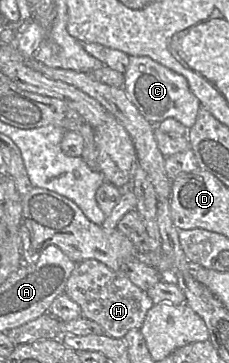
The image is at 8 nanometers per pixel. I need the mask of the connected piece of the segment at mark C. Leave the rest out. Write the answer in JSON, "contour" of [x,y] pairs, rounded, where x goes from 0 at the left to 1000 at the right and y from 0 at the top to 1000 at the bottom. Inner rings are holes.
{"contour":[[[576,154],[546,204],[537,242],[616,317],[672,347],[725,325],[760,325],[830,355],[878,298],[812,215],[646,154]]]}

